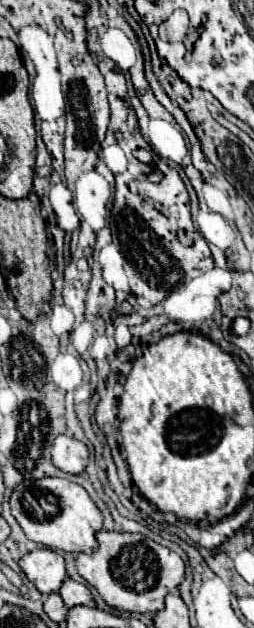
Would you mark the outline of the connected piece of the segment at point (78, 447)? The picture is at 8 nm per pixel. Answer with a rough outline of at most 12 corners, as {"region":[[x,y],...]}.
{"region":[[70,435],[56,437],[52,461],[66,473],[82,473],[90,451]]}

